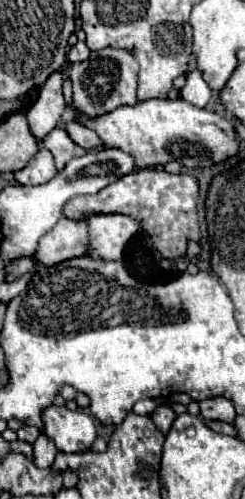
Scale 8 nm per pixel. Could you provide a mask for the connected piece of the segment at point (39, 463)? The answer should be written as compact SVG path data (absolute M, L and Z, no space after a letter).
M41 433L39 439L33 443L33 463L35 463L35 467L51 467L55 455L57 455L57 449L55 449L53 441L47 439Z

